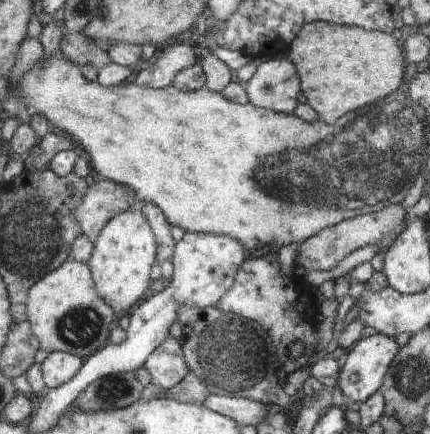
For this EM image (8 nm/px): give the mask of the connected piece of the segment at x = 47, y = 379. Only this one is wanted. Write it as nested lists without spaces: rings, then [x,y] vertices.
[[[55,351],[41,364],[43,382],[49,389],[69,382],[82,367],[84,360],[71,353]]]

